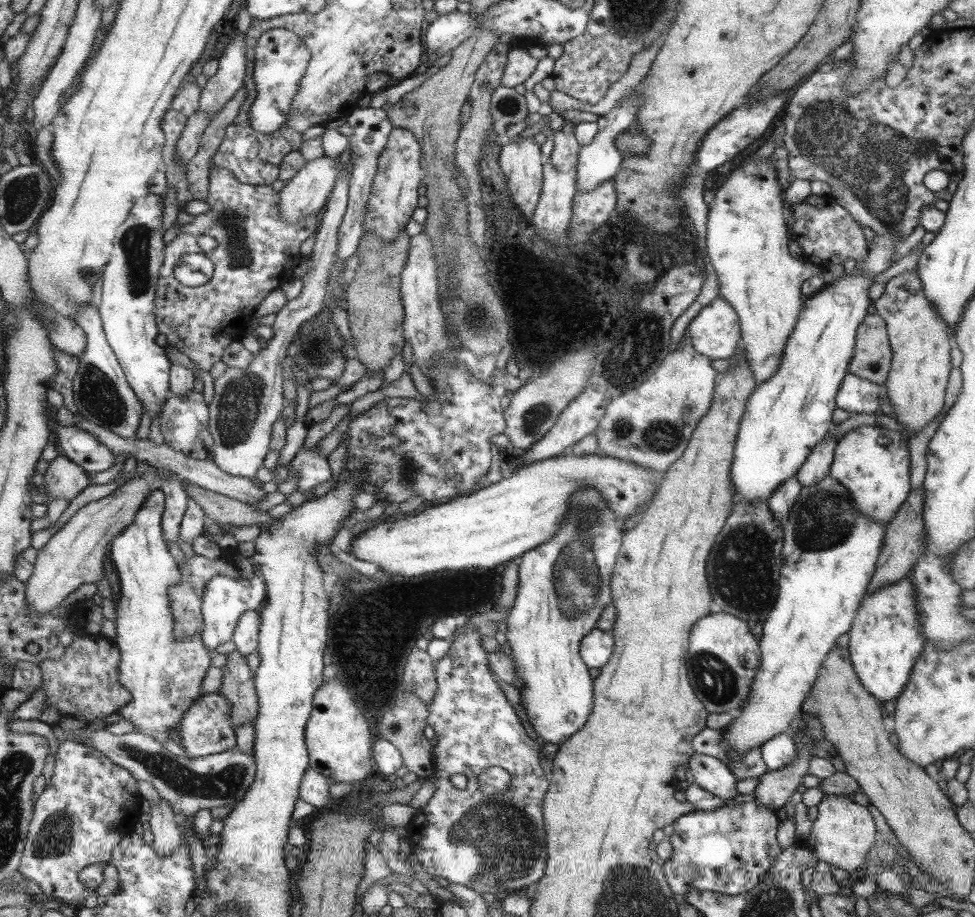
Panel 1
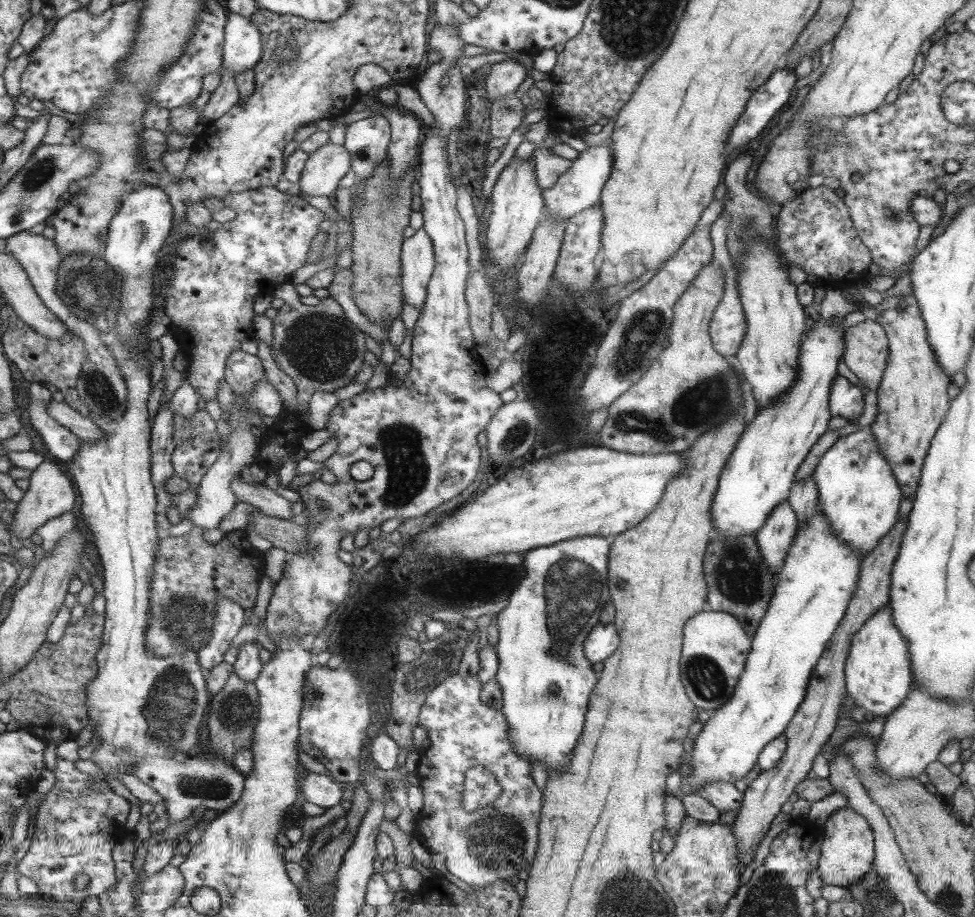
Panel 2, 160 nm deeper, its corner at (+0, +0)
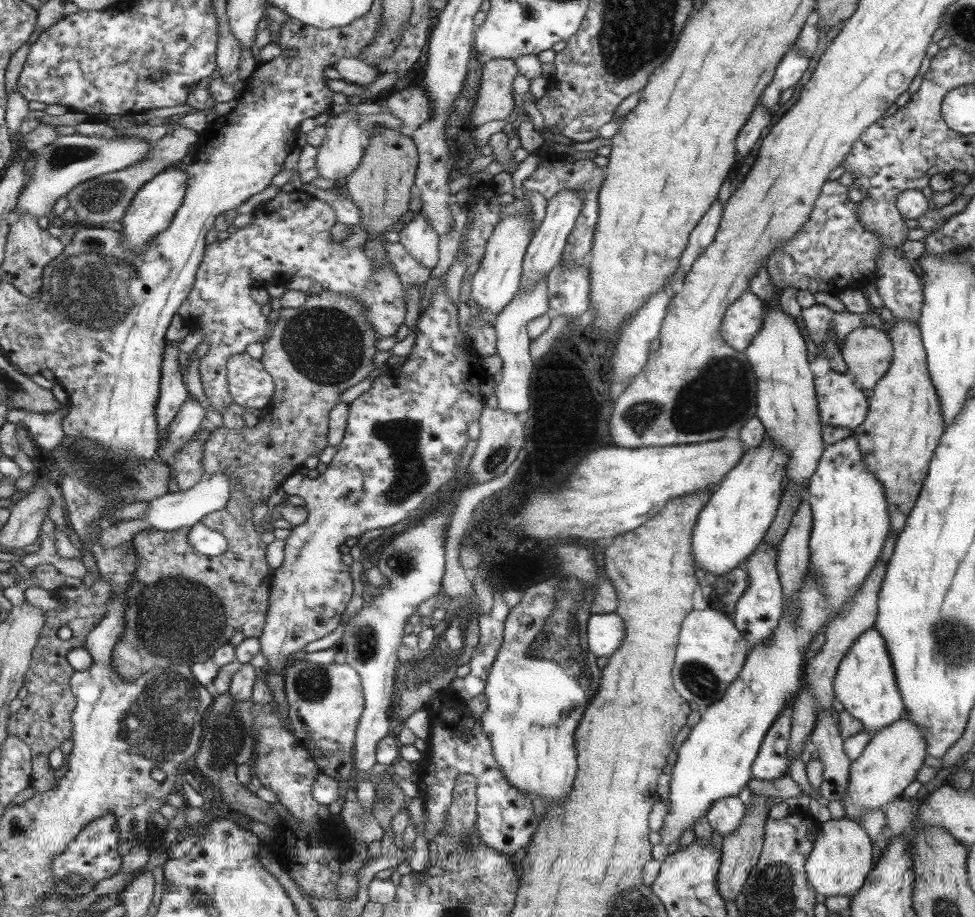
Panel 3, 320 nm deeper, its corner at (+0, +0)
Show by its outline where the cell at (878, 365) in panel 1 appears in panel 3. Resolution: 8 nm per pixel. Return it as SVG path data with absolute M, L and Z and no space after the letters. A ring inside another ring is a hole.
M876 322L849 332L839 348L847 366L846 371L868 392L871 392L892 364L891 343Z

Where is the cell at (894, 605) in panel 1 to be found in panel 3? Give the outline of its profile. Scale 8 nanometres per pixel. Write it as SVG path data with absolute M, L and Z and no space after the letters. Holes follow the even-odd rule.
M871 628L857 638L837 667L832 682L835 700L841 703L843 711L859 720L865 732L876 732L899 720L904 707L900 689L896 687L893 669L885 643L875 629Z

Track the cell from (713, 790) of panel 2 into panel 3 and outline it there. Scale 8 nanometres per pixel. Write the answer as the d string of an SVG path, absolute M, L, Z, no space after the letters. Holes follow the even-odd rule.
M725 797L715 800L704 818L707 819L713 834L723 837L739 828L745 813L746 808L737 797Z

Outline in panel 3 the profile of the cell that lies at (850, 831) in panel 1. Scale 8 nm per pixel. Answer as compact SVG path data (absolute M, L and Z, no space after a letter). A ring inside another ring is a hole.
M829 819L821 823L813 852L809 852L808 862L804 868L808 869L808 883L813 885L817 894L825 898L830 896L848 896L855 890L860 890L868 878L873 858L871 858L871 844L868 834L857 822Z

